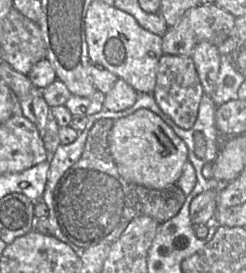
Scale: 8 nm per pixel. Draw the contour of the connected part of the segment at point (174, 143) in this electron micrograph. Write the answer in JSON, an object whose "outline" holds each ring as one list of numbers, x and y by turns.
{"outline":[[146,108,114,121,108,142,120,175,128,182,152,189,176,184,188,161,188,148,161,117]]}

